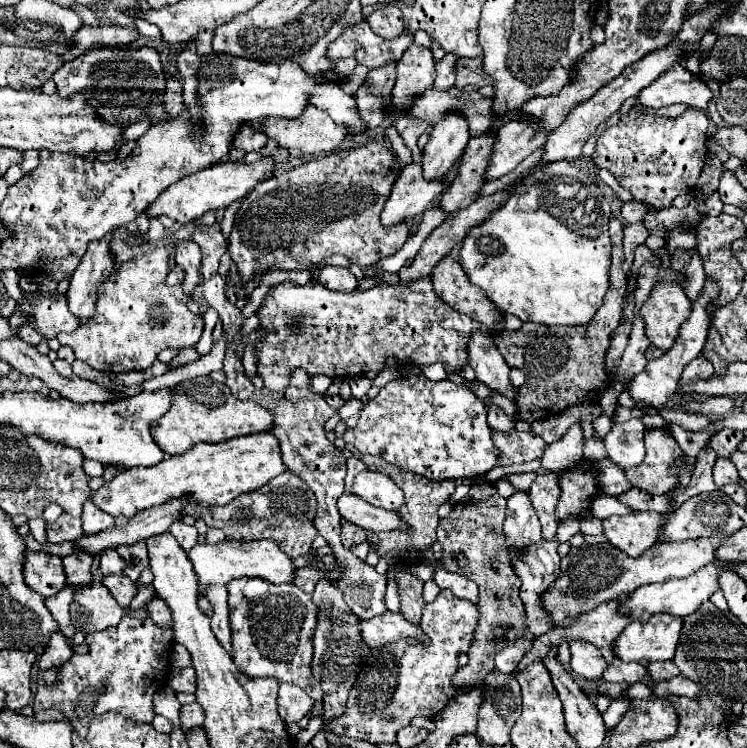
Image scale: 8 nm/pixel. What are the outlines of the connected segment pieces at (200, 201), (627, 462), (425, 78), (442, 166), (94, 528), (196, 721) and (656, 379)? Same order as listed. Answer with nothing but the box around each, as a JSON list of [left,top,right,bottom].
[[147,159,275,225],[603,419,645,469],[395,45,437,103],[423,115,469,179],[81,499,115,535],[181,701,205,731],[629,281,717,407]]

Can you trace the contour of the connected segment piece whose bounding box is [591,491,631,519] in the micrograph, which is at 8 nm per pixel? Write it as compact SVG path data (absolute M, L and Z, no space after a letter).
M599 491L599 493L595 495L593 505L591 505L591 515L597 517L597 519L605 519L605 517L615 515L615 513L625 515L625 511L631 511L631 509L625 507L625 505L621 505L615 497L603 495L603 491Z

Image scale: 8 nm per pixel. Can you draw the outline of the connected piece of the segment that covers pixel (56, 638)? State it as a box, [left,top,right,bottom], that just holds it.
[39,629,73,669]

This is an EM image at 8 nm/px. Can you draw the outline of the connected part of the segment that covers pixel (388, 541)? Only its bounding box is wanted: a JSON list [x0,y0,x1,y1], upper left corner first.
[367,473,455,563]

